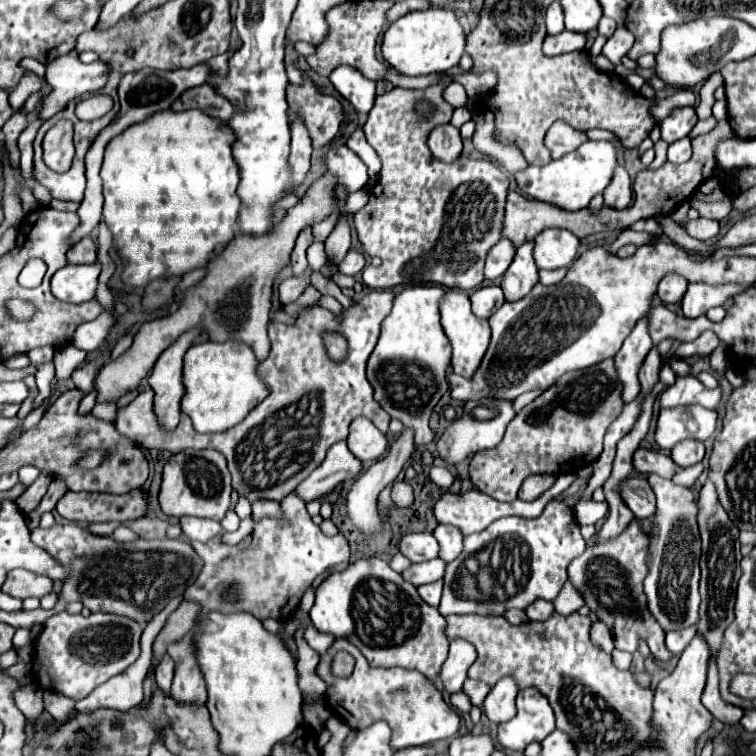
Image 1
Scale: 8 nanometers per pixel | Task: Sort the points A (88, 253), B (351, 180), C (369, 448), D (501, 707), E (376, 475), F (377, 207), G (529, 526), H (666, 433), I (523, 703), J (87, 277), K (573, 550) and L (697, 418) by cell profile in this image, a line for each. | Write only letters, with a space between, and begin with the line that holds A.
A
B
C
D
E
F
G K
H L
I
J

